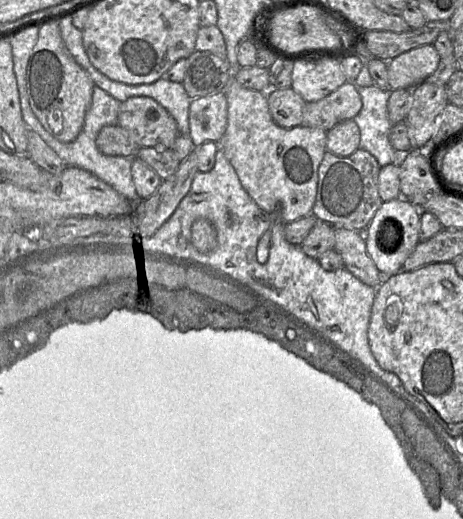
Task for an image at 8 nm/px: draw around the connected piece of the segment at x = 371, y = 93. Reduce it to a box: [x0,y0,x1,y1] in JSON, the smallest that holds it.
[352,86,400,167]

